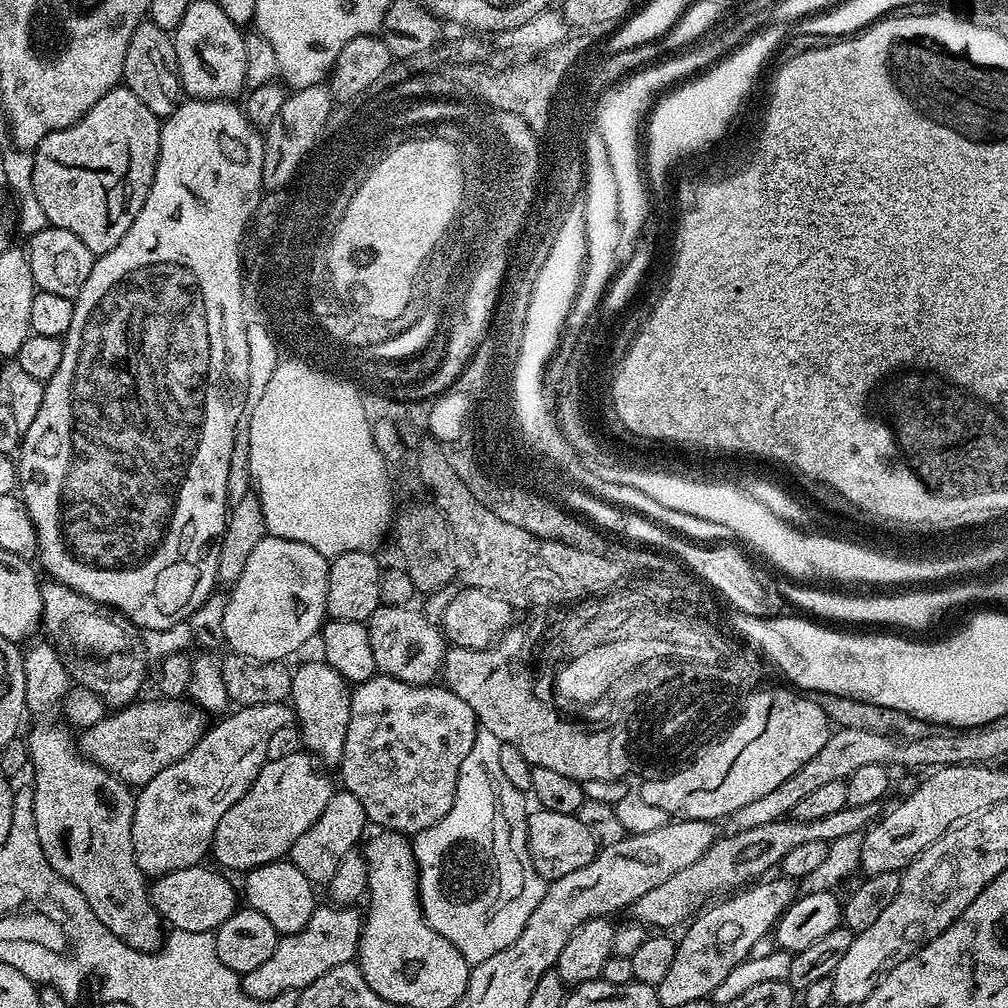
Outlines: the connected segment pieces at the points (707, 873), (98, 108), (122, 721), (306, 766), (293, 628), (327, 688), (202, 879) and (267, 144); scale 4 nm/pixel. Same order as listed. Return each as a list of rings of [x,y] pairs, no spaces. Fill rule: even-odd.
[[[875,804],[857,808],[846,807],[834,810],[834,814],[826,814],[826,818],[821,820],[785,818],[766,822],[766,826],[754,826],[750,830],[733,831],[732,836],[721,835],[710,846],[710,850],[706,850],[706,854],[698,858],[698,862],[686,866],[686,870],[678,870],[678,874],[666,878],[662,886],[654,886],[654,890],[642,894],[642,898],[632,904],[631,919],[652,930],[672,930],[668,928],[675,924],[683,925],[689,918],[695,917],[698,909],[706,902],[703,900],[715,892],[739,890],[767,877],[771,873],[768,871],[775,869],[782,862],[782,858],[786,858],[786,854],[790,854],[790,850],[797,846],[806,842],[826,842],[831,845],[832,841],[843,838],[845,834],[863,833],[877,816],[878,808]]]
[[[117,86],[111,88],[102,98],[98,98],[98,102],[94,102],[94,106],[90,106],[90,110],[86,110],[86,114],[81,120],[71,124],[69,128],[59,128],[56,132],[49,132],[40,139],[40,143],[34,149],[34,194],[38,194],[38,203],[46,213],[49,225],[53,228],[70,230],[70,234],[78,234],[78,238],[82,238],[82,242],[93,254],[114,250],[114,246],[118,246],[118,242],[122,242],[122,238],[126,238],[126,230],[130,230],[130,226],[134,226],[134,218],[138,218],[138,214],[146,202],[146,194],[150,190],[152,179],[156,173],[156,163],[160,153],[161,127],[161,117],[154,115],[138,99],[138,94],[134,94],[126,86]]]
[[[155,698],[156,700],[137,699],[131,704],[125,704],[123,708],[106,714],[97,724],[83,729],[78,736],[80,755],[85,760],[102,766],[107,772],[114,774],[119,780],[123,780],[129,786],[142,786],[162,774],[166,766],[174,766],[178,758],[186,758],[190,750],[201,740],[206,731],[206,713],[203,708],[188,698]]]
[[[304,750],[286,754],[286,758],[268,759],[250,790],[222,814],[212,835],[210,852],[213,857],[216,855],[215,863],[229,873],[247,874],[252,868],[285,859],[294,842],[298,842],[298,838],[302,838],[302,834],[306,834],[324,813],[326,802],[332,797],[332,780],[319,770],[324,771]]]
[[[264,535],[251,551],[250,558],[246,559],[242,576],[227,593],[224,644],[233,653],[246,656],[251,661],[287,661],[288,656],[294,655],[312,635],[313,639],[326,623],[329,567],[329,557],[318,554],[318,550],[314,550],[314,546],[306,546],[306,542]]]
[[[322,658],[295,665],[290,695],[294,720],[300,729],[301,745],[321,765],[330,763],[336,766],[340,763],[342,746],[346,742],[346,726],[350,722],[351,701],[352,688],[348,681]]]
[[[197,866],[186,870],[174,870],[151,881],[149,896],[156,913],[169,929],[178,932],[210,932],[217,928],[237,911],[238,888],[227,880],[229,877],[215,867]]]
[[[323,83],[309,88],[298,88],[291,94],[285,95],[282,110],[278,110],[278,118],[274,118],[264,136],[262,178],[266,189],[283,189],[284,184],[293,183],[299,170],[300,152],[304,152],[308,144],[314,146],[316,128],[321,128],[321,124],[333,117],[332,107],[334,107],[332,94]]]

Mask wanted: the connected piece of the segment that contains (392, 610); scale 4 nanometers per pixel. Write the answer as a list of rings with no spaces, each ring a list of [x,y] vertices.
[[[381,604],[367,620],[370,648],[374,650],[377,673],[407,684],[433,683],[441,675],[446,651],[446,637],[437,625],[429,622],[423,611],[412,606]]]

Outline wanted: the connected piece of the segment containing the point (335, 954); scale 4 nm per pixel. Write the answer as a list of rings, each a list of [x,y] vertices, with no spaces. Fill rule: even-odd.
[[[321,903],[314,914],[310,914],[310,922],[306,922],[302,930],[277,939],[274,954],[270,954],[258,970],[243,973],[244,992],[259,1000],[269,1000],[283,992],[299,993],[306,986],[318,982],[322,974],[334,970],[334,966],[353,963],[360,950],[363,925],[364,918],[359,907]]]

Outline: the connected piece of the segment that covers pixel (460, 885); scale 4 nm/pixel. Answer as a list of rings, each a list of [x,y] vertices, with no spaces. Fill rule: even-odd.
[[[480,728],[477,731],[474,746],[470,746],[470,754],[466,754],[466,758],[462,758],[462,770],[458,770],[456,793],[450,810],[446,810],[444,817],[434,826],[415,833],[414,839],[411,841],[412,852],[416,855],[416,868],[420,871],[420,909],[424,911],[428,925],[438,934],[442,934],[442,938],[446,938],[446,942],[450,942],[454,946],[454,950],[458,950],[458,954],[462,954],[462,958],[466,958],[469,966],[486,962],[486,958],[494,958],[494,954],[498,954],[498,950],[506,950],[506,946],[510,946],[516,941],[518,934],[522,934],[530,914],[534,914],[538,902],[542,902],[546,887],[546,881],[538,874],[538,870],[534,870],[532,859],[528,853],[526,830],[528,829],[530,805],[524,801],[527,800],[525,793],[514,790],[514,786],[510,786],[498,759],[500,745],[500,740],[494,738],[494,734],[490,734],[490,730]]]

